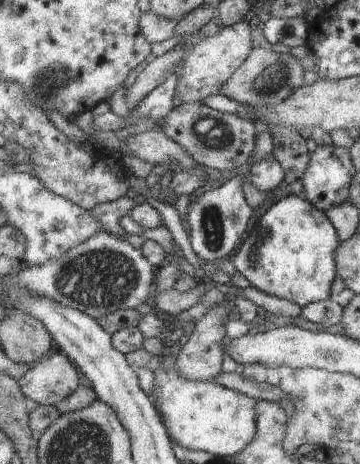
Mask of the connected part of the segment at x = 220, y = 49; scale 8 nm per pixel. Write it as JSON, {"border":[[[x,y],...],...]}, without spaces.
{"border":[[[244,19],[232,26],[224,26],[219,35],[209,37],[201,41],[191,53],[187,55],[187,61],[182,66],[182,74],[178,79],[177,95],[183,103],[203,102],[211,95],[219,94],[221,87],[230,81],[231,76],[249,59],[253,53],[251,43],[251,25]]]}

